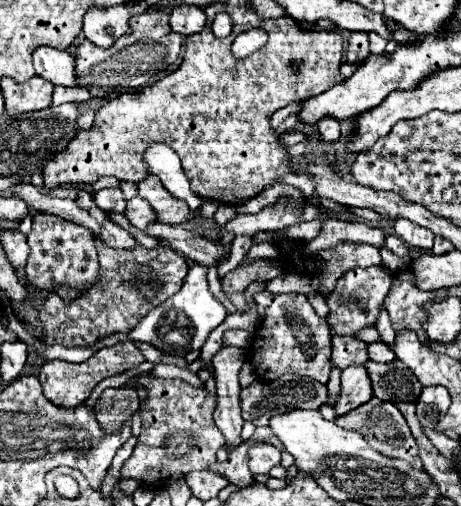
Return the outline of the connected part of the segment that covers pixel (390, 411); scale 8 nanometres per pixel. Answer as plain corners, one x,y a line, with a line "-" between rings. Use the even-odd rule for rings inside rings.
372,398
372,400
368,400
366,404
362,404
360,408
352,410
352,412
348,412
348,414
344,414
344,416
338,416
338,418
336,418
336,424
338,424
340,428
344,428
344,430
356,430
356,432
360,432
360,434
368,440
368,444
370,444
374,450
378,450
380,454
384,454
384,456
388,456
388,458
406,460
406,462
410,462
414,468
424,470
424,468
422,468
422,462
420,462
420,458
418,458
416,440
414,440
408,424
406,424
406,420
404,420
404,416
400,414
400,410
398,410
392,402
382,402
382,400
378,400
378,398

